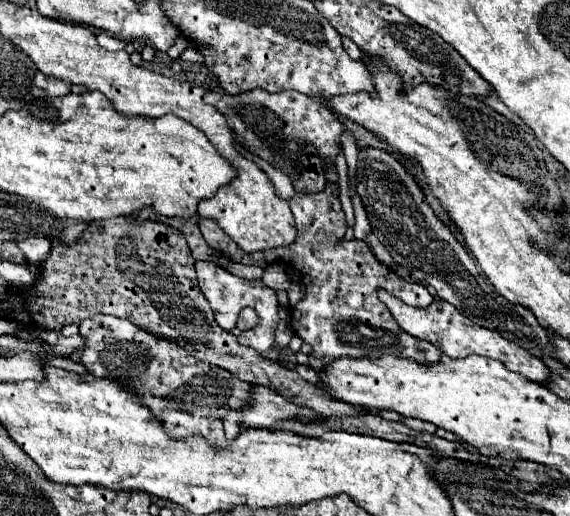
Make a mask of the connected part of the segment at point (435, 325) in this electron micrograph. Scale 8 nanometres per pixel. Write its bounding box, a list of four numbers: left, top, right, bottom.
[378,290,550,386]

